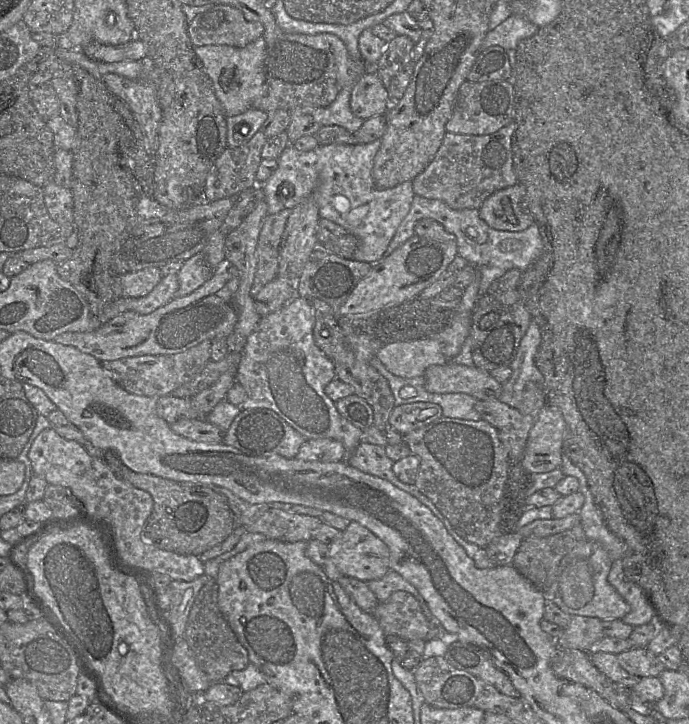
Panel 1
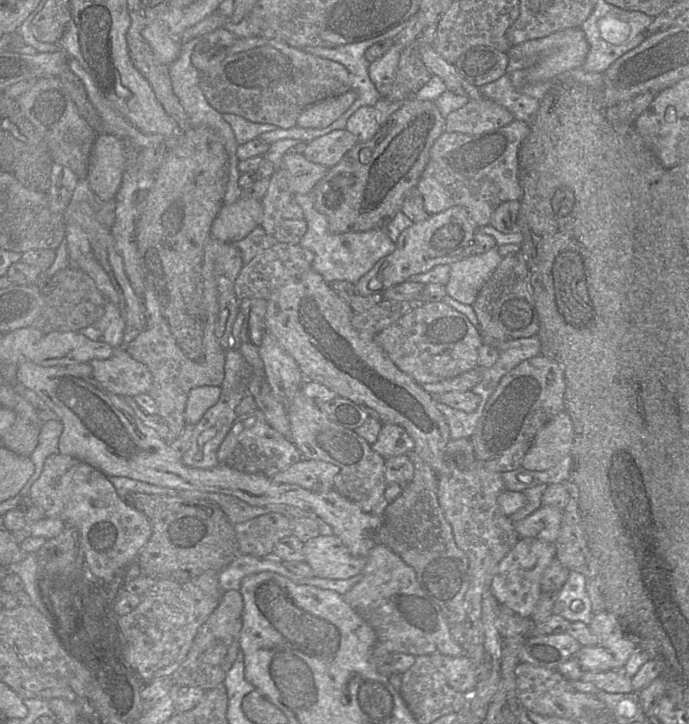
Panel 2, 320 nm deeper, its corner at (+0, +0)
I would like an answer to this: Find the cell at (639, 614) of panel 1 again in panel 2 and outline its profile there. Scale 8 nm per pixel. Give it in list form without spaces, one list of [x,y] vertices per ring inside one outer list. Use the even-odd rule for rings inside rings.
[[[606,610],[594,613],[589,627],[598,638],[599,645],[614,657],[617,670],[622,670],[630,655],[639,648],[625,636],[615,616]]]

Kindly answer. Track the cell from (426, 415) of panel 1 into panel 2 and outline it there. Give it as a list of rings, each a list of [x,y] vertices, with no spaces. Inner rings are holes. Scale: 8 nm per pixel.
[[[384,424],[376,443],[371,446],[373,451],[387,460],[394,456],[407,455],[414,449],[414,440],[401,426]]]

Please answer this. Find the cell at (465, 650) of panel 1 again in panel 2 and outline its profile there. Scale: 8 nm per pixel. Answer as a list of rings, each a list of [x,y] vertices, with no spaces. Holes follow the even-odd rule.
[[[433,653],[430,659],[453,689],[465,693],[475,687],[477,682],[475,666],[465,653],[458,656]]]

